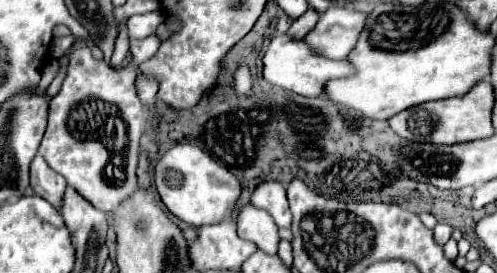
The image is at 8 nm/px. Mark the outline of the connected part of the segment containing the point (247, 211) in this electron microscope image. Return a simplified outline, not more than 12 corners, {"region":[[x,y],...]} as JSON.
{"region":[[252,204],[238,214],[238,236],[278,254],[278,226]]}

